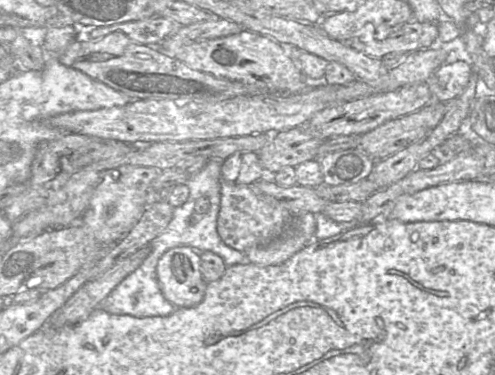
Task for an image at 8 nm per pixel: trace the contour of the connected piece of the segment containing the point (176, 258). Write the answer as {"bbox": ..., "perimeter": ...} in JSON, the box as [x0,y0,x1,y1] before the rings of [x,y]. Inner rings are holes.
{"bbox":[156,246,207,308],"perimeter":[[[178,246],[164,253],[156,274],[163,296],[176,308],[192,308],[203,301],[207,283],[201,274],[200,253],[191,247]]]}

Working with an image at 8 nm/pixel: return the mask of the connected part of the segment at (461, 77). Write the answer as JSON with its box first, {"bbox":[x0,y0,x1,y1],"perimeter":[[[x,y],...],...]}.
{"bbox":[426,59,474,102],"perimeter":[[[466,59],[445,62],[426,80],[435,100],[448,102],[463,93],[474,74],[473,68]]]}

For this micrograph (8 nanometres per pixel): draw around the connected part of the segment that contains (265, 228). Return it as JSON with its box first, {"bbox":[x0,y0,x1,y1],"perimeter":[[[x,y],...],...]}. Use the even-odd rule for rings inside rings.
{"bbox":[217,177,292,252],"perimeter":[[[221,177],[217,232],[229,247],[246,252],[252,247],[267,245],[283,234],[292,216],[273,198],[256,194],[253,185],[231,183]]]}

